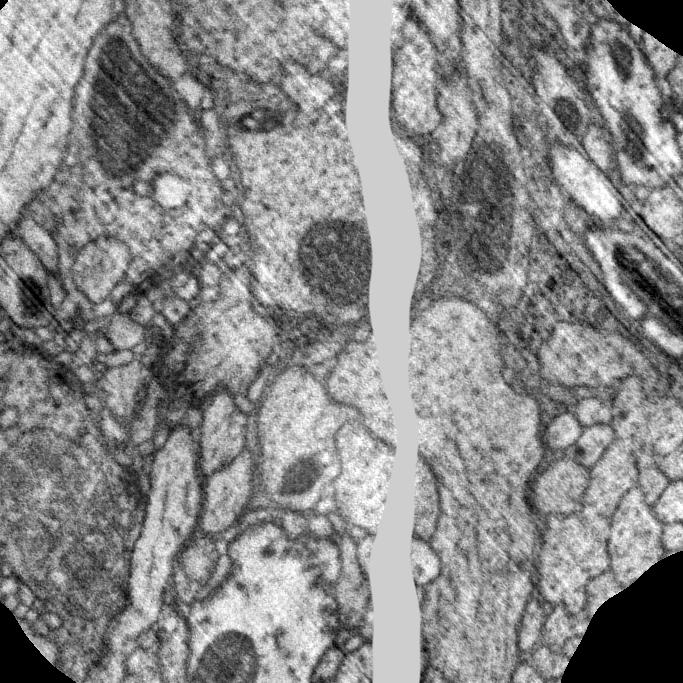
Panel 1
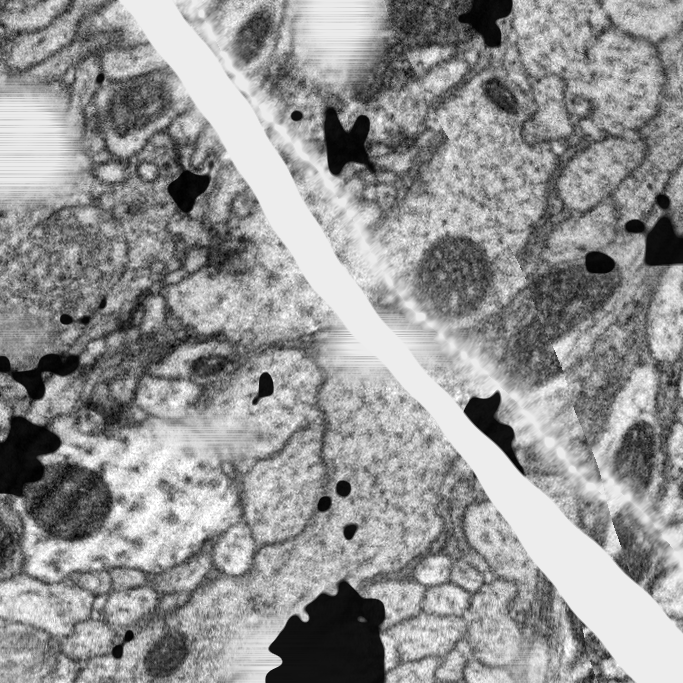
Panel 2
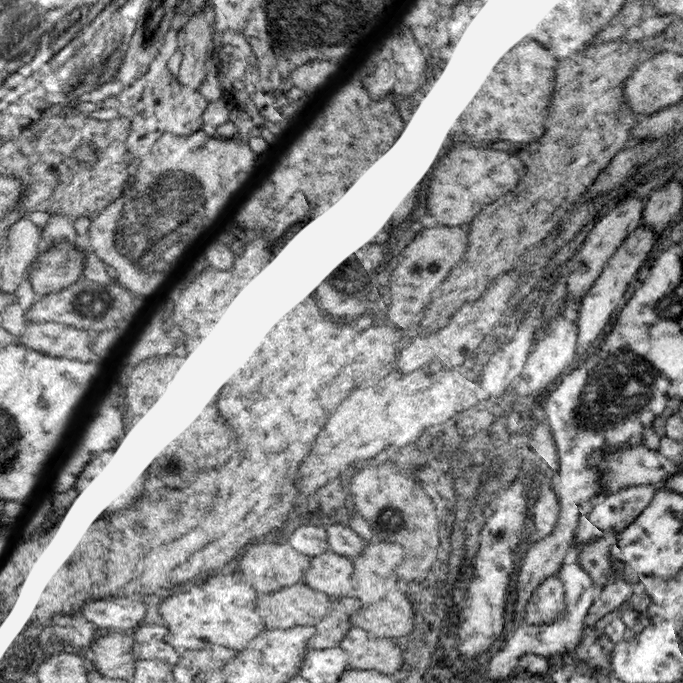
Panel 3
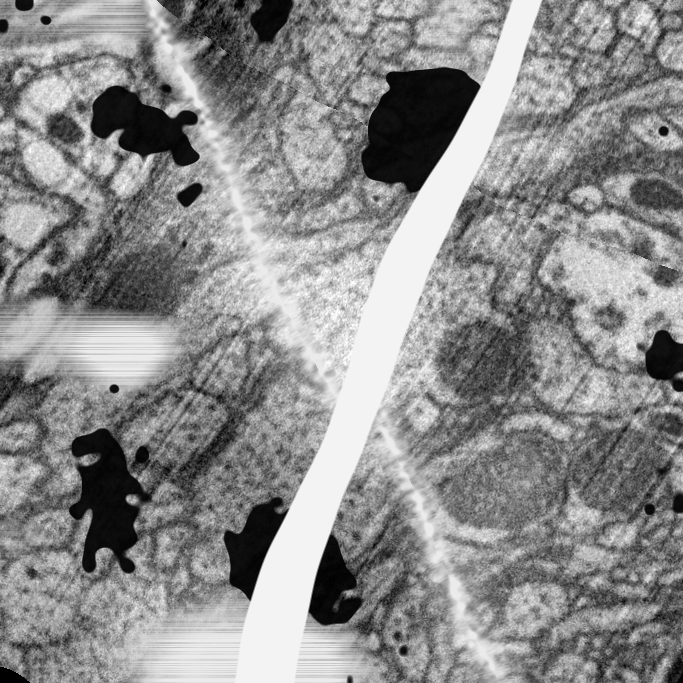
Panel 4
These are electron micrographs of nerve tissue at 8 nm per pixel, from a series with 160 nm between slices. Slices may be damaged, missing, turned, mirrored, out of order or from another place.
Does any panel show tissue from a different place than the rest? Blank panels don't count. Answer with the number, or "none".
none

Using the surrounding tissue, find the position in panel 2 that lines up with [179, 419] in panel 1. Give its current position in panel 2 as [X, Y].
[221, 301]

